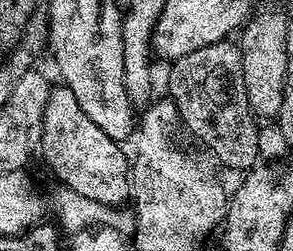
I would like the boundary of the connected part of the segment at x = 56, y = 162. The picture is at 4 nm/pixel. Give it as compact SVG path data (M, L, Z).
M58 83L51 88L48 103L44 103L44 123L42 124L42 140L40 142L40 157L46 160L46 165L62 180L65 188L76 191L76 195L84 195L84 199L96 199L96 203L104 203L115 207L123 204L122 200L130 197L130 165L128 153L122 150L119 142L109 138L99 127L96 127L88 115L80 107L79 100L66 84Z

